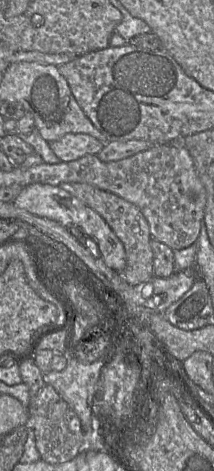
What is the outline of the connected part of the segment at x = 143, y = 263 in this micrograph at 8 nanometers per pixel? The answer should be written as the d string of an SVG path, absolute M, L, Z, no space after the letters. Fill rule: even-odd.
M61 183L59 187L97 212L123 243L126 254L126 267L122 271L117 271L123 279L131 286L136 286L154 277L149 224L136 205L111 192L101 190L86 183Z

